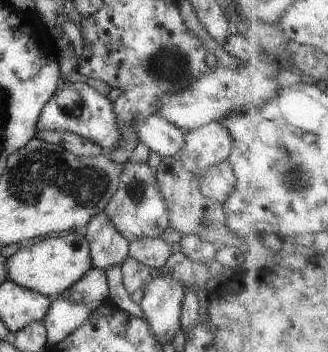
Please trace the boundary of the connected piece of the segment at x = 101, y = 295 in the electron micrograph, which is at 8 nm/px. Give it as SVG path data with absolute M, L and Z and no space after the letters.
M91 267L79 281L56 297L63 297L63 299L69 299L73 303L83 303L83 305L104 303L109 297L109 283L104 270Z

